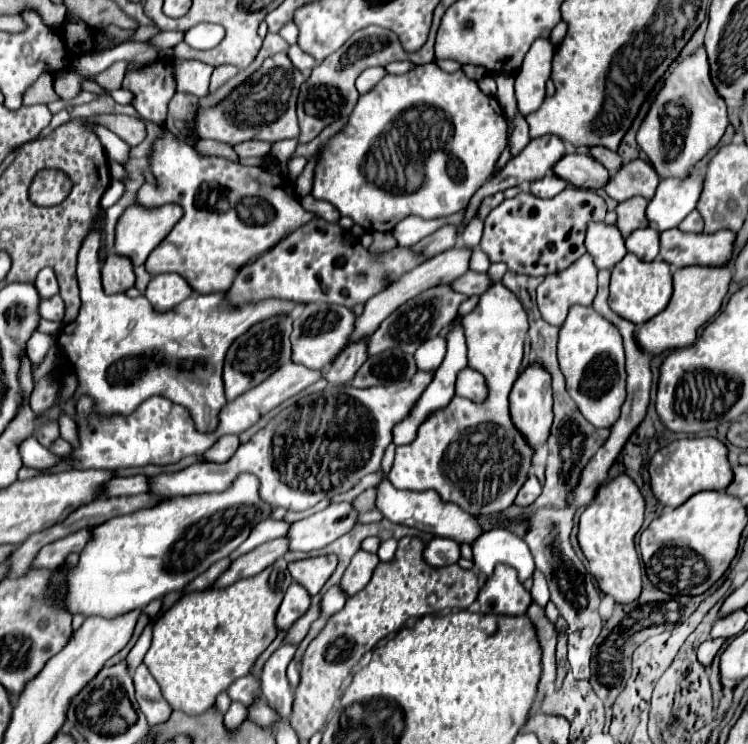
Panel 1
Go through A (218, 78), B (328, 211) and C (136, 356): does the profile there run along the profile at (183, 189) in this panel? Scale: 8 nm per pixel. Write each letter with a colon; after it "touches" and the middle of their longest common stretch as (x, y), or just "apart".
A: apart
B: touches (306, 210)
C: touches (209, 292)

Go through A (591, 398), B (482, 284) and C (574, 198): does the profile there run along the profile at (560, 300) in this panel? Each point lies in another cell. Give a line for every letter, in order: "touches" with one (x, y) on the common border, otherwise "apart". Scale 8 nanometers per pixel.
A: touches (570, 308)
B: apart
C: touches (567, 267)

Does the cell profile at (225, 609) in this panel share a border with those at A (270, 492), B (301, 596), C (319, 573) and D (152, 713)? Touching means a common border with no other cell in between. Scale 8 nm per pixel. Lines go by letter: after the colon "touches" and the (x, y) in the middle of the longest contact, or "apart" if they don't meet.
A: apart
B: touches (278, 606)
C: touches (289, 572)
D: touches (158, 685)

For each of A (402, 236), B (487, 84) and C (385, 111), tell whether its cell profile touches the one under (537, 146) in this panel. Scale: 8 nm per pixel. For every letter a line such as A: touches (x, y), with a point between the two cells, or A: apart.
A: touches (462, 218)
B: apart
C: touches (478, 188)

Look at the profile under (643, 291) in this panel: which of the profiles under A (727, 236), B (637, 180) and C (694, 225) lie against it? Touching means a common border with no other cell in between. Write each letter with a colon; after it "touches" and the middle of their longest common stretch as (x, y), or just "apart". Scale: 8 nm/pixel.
A: touches (665, 262)
B: apart
C: apart

